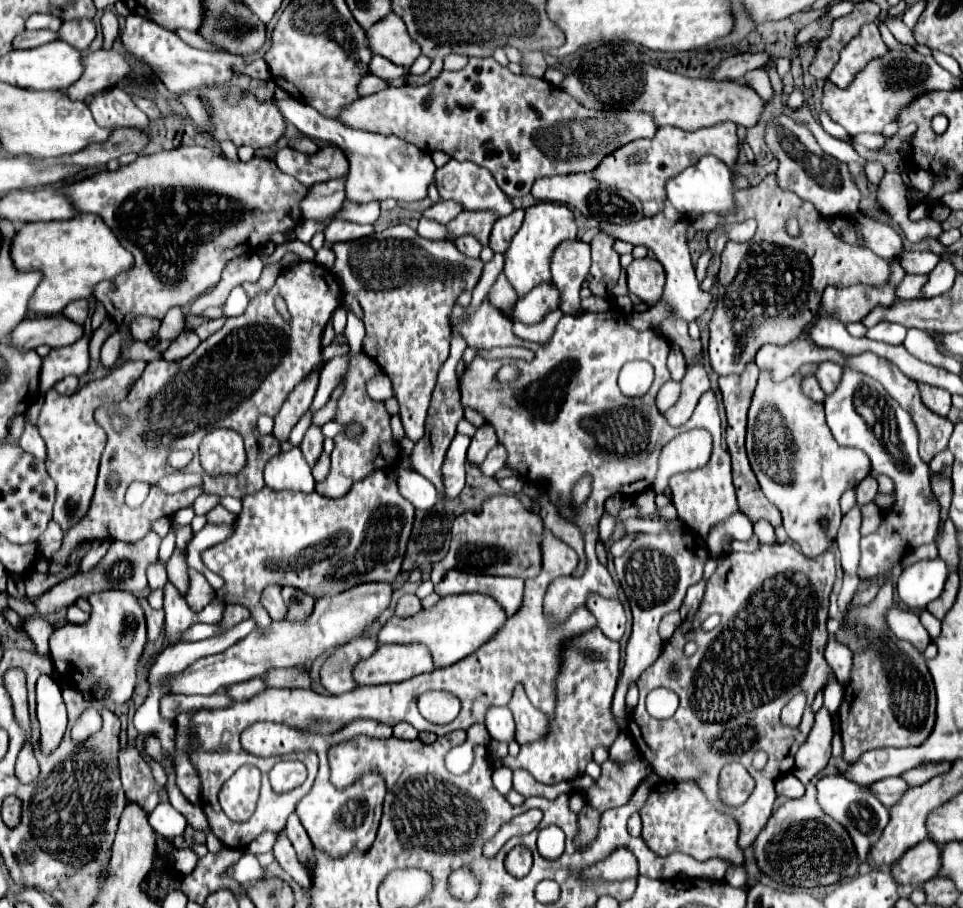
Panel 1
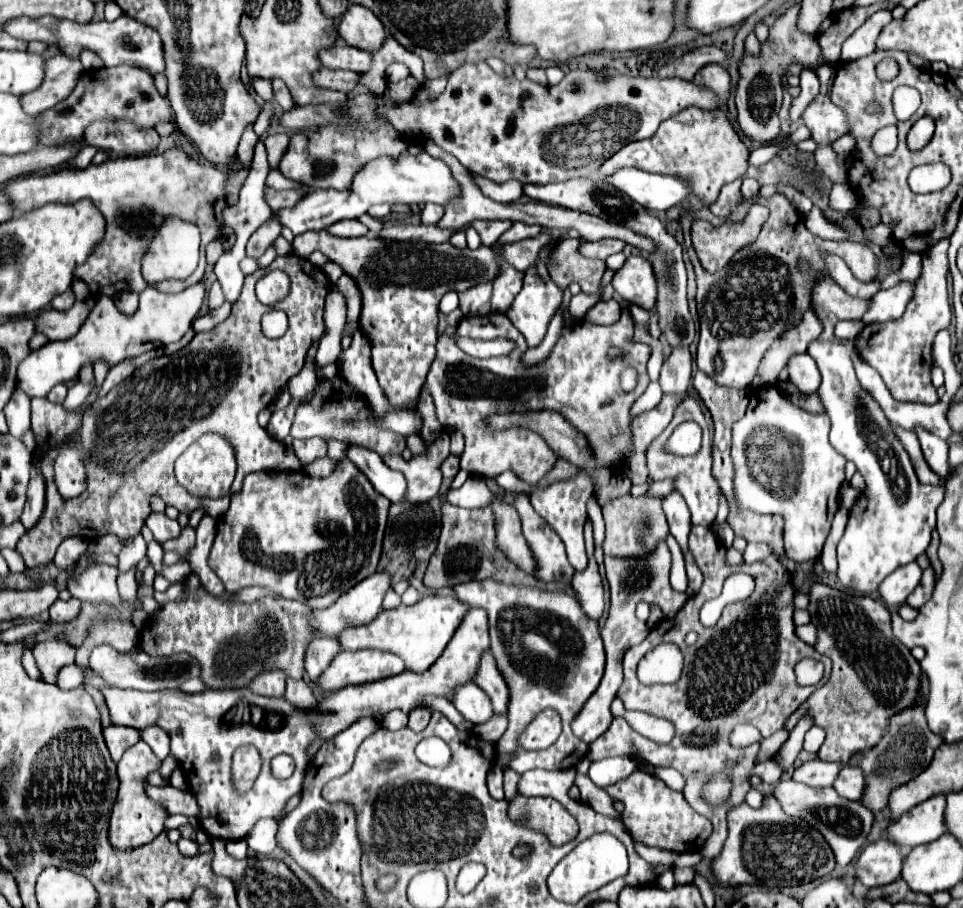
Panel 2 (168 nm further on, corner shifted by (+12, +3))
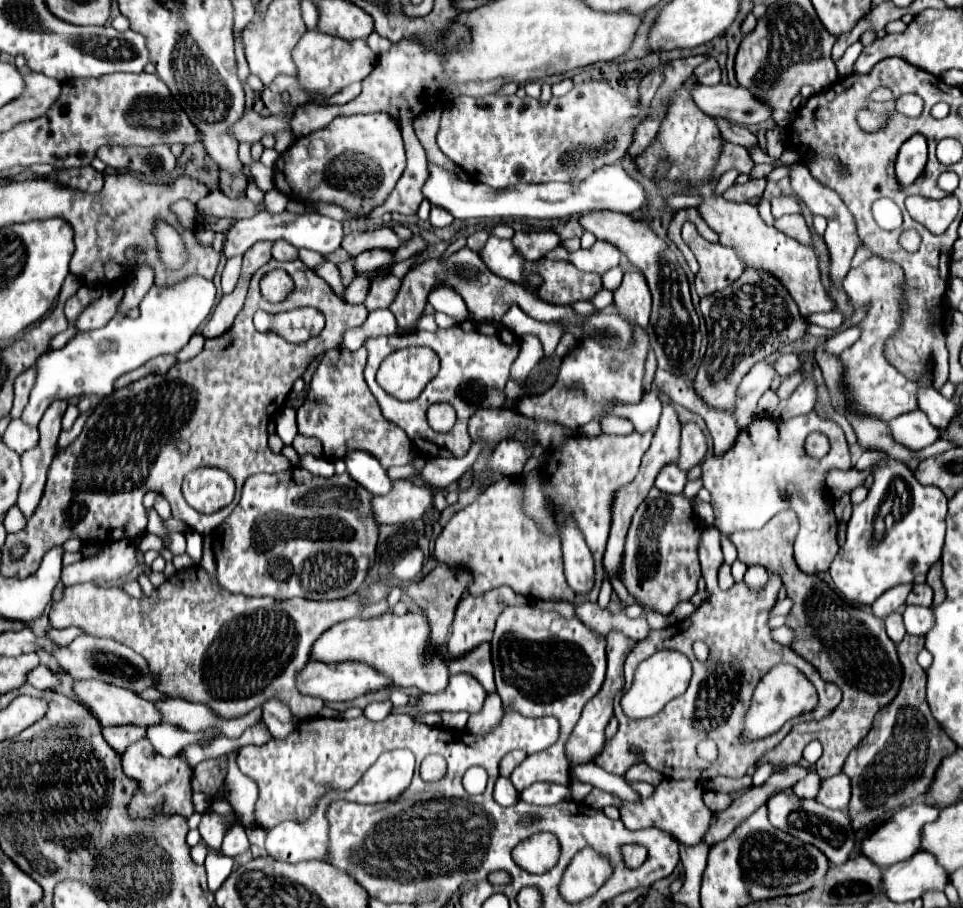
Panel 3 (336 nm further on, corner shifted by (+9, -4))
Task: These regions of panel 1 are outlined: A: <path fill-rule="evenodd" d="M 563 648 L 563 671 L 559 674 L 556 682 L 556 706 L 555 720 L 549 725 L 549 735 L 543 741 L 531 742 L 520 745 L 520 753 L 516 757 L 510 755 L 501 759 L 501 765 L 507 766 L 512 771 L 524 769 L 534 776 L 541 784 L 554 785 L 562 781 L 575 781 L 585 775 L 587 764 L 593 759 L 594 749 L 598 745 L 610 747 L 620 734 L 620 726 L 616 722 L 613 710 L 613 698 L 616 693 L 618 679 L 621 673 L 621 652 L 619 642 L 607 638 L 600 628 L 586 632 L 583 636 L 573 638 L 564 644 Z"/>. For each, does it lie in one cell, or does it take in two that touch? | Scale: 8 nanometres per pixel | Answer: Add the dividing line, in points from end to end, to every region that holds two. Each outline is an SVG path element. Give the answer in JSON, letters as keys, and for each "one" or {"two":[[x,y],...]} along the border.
{"A":"one"}

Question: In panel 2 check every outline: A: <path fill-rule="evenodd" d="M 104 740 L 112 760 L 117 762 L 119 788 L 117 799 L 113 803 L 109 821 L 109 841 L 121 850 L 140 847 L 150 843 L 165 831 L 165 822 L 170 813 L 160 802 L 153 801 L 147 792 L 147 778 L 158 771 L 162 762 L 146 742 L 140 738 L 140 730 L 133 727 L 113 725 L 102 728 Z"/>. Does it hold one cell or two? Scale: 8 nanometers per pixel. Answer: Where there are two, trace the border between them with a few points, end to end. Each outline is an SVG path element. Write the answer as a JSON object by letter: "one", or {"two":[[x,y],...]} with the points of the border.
{"A":{"two":[[141,740],[134,743],[119,758],[118,762]]}}

